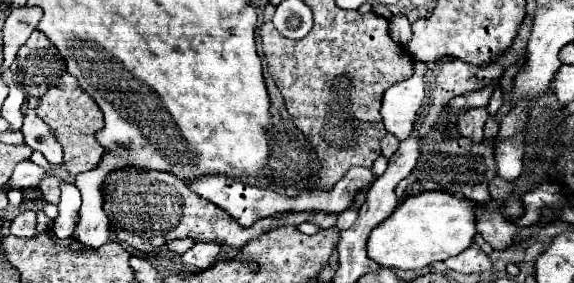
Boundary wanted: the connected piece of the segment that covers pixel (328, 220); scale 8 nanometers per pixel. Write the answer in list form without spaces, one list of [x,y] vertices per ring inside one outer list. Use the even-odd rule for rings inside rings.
[[[314,212],[314,224],[318,224],[318,228],[334,228],[336,226],[336,216],[334,214],[324,214],[324,212]]]

